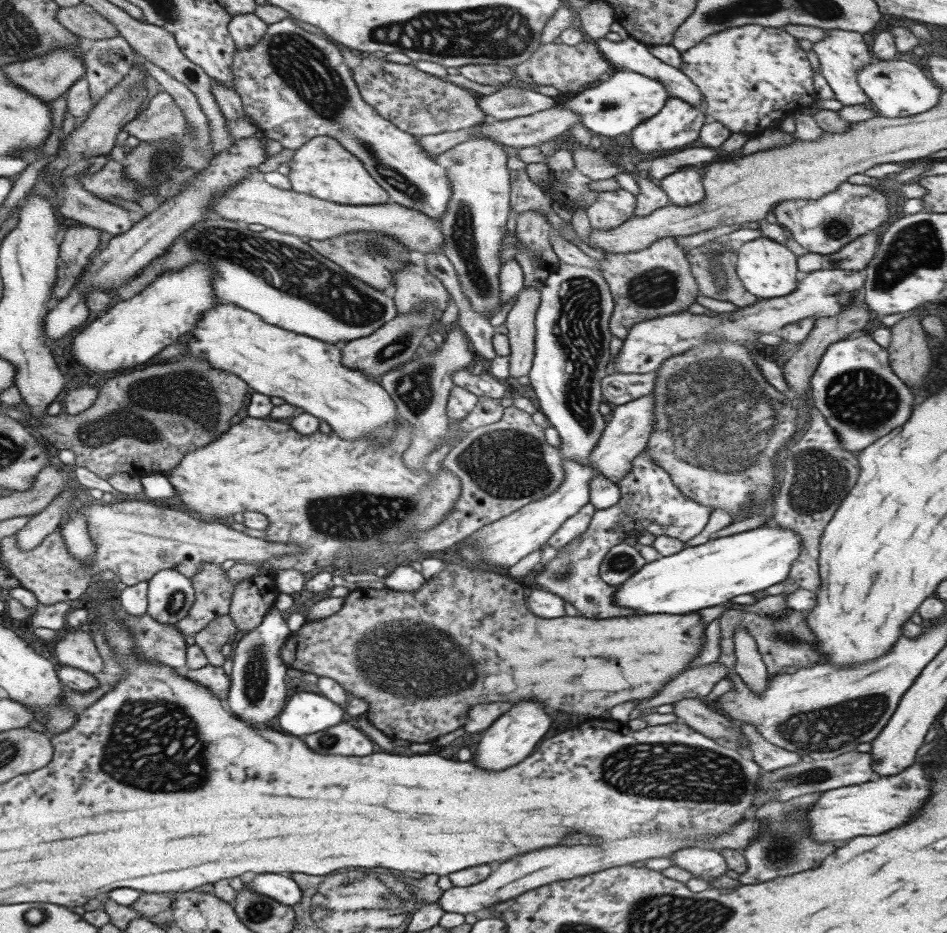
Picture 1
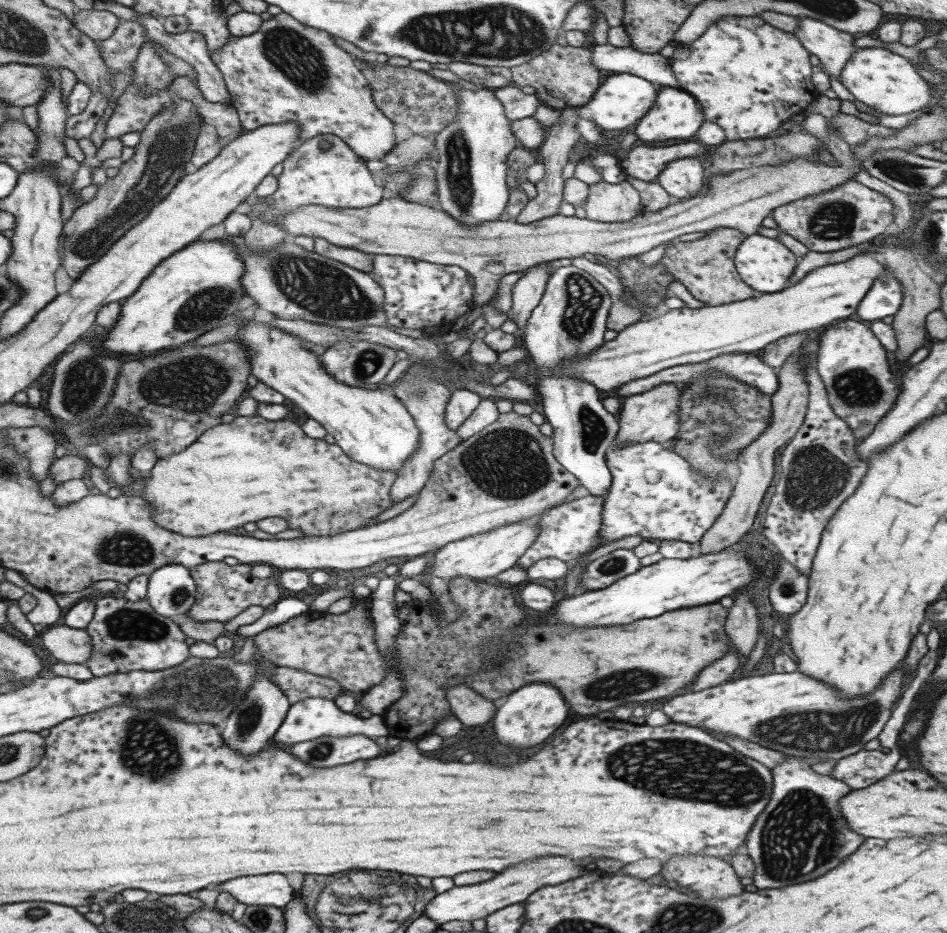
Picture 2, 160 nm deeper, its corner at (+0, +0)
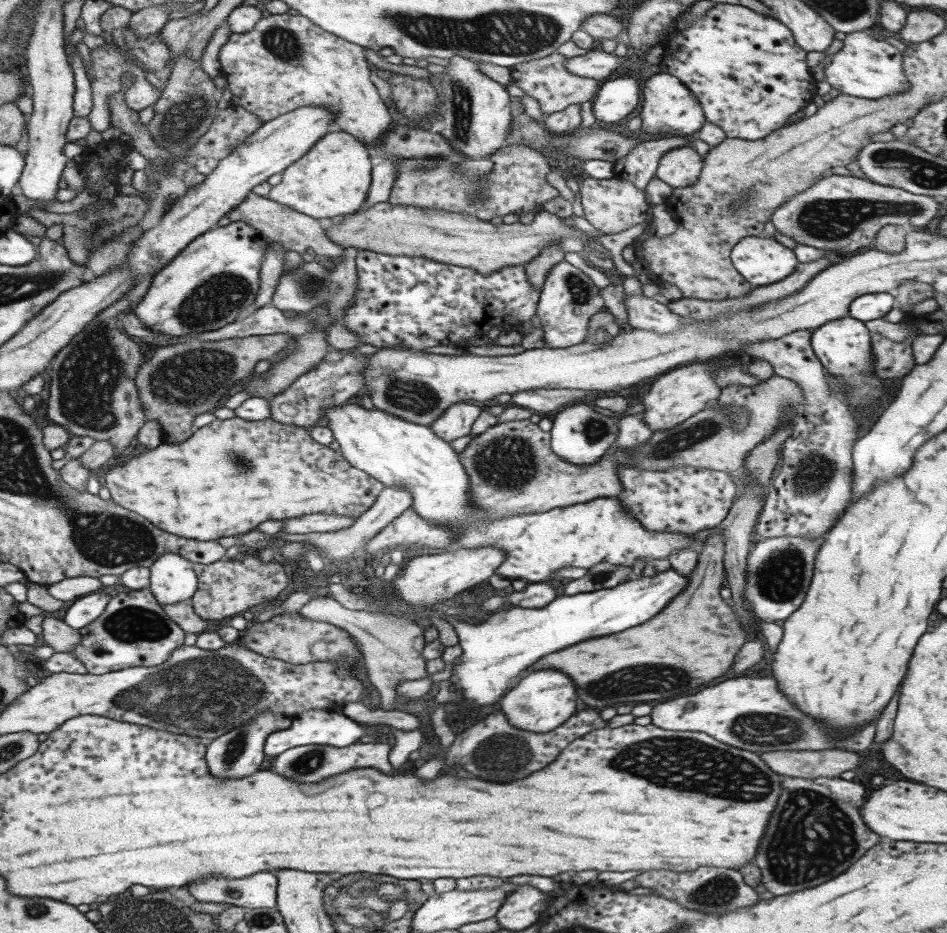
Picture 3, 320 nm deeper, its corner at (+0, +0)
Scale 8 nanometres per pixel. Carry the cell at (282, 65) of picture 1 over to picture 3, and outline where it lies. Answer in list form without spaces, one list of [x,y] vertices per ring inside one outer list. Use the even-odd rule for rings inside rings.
[[[270,14],[261,17],[246,33],[231,33],[217,53],[220,72],[227,81],[231,97],[230,103],[248,110],[262,122],[277,118],[290,110],[302,106],[315,105],[330,110],[336,118],[331,131],[345,131],[351,136],[360,136],[363,144],[373,146],[391,126],[386,99],[377,95],[377,90],[369,78],[369,63],[365,60],[363,47],[353,45],[325,32],[315,23],[301,15]]]

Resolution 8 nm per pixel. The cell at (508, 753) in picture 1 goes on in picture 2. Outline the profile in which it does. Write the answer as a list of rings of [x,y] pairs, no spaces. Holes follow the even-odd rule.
[[[533,682],[511,692],[505,698],[505,702],[495,709],[492,718],[493,734],[500,745],[523,750],[543,742],[549,734],[553,734],[563,725],[563,721],[567,718],[567,710],[566,702],[553,686]]]

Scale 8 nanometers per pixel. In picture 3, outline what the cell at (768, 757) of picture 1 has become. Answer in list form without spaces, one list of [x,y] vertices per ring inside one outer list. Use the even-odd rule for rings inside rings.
[[[786,776],[780,788],[779,802],[765,828],[767,834],[761,838],[753,858],[761,870],[762,885],[771,894],[781,896],[819,884],[811,880],[831,880],[859,860],[871,846],[879,844],[881,837],[864,825],[860,815],[860,806],[868,793],[861,784],[840,777]]]

